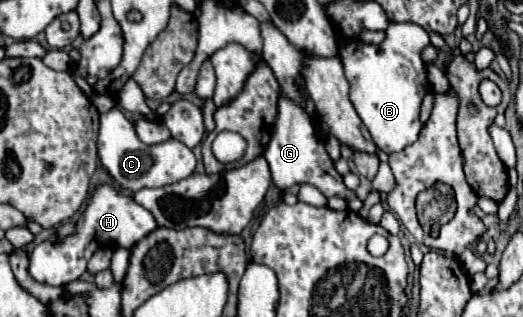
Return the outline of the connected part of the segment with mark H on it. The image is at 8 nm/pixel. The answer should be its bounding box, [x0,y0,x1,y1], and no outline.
[29,184,157,286]

